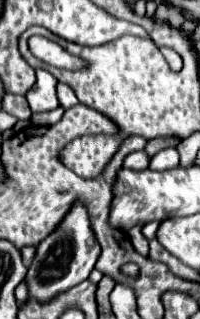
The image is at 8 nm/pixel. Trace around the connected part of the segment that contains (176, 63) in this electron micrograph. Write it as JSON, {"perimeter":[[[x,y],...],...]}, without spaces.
{"perimeter":[[[161,47],[161,53],[163,53],[163,57],[167,59],[167,63],[171,65],[173,71],[181,70],[183,62],[177,51],[173,51],[173,49],[169,49],[169,47]]]}

